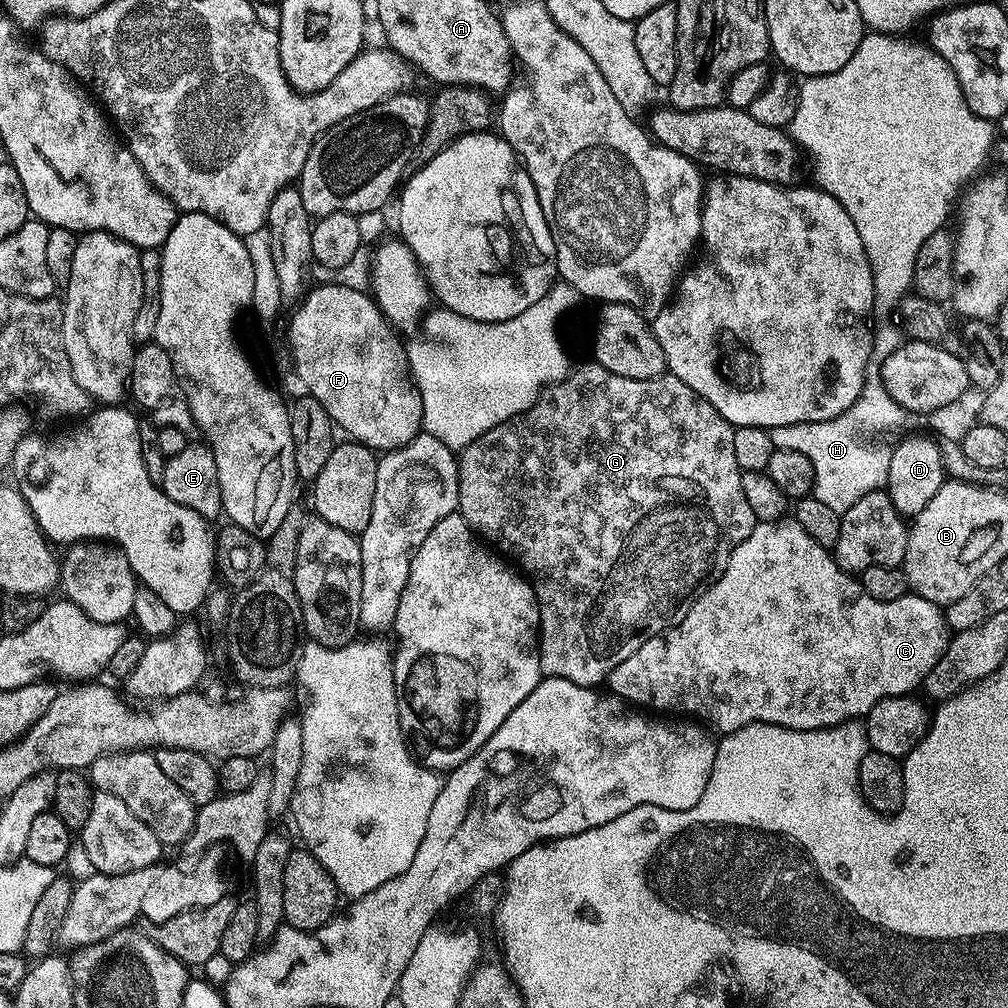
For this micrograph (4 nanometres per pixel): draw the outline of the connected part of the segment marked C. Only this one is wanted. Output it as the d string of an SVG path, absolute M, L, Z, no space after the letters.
M785 518L765 524L757 523L756 529L732 551L730 562L726 562L722 574L687 605L683 615L660 635L642 642L642 646L638 646L634 654L630 654L630 658L614 666L606 677L606 688L611 695L619 696L629 705L639 706L656 714L675 714L680 718L691 718L693 721L703 722L709 729L717 728L717 733L720 734L742 730L742 726L751 724L777 724L799 732L833 728L848 720L867 717L868 712L886 698L915 693L921 687L926 674L934 670L934 662L942 658L949 639L950 629L941 605L915 594L894 598L894 602L878 602L878 598L870 598L870 594L866 594L853 573L840 569L835 555L829 549L818 546L818 542L814 542L814 538L810 538L810 534L802 530L796 519Z

